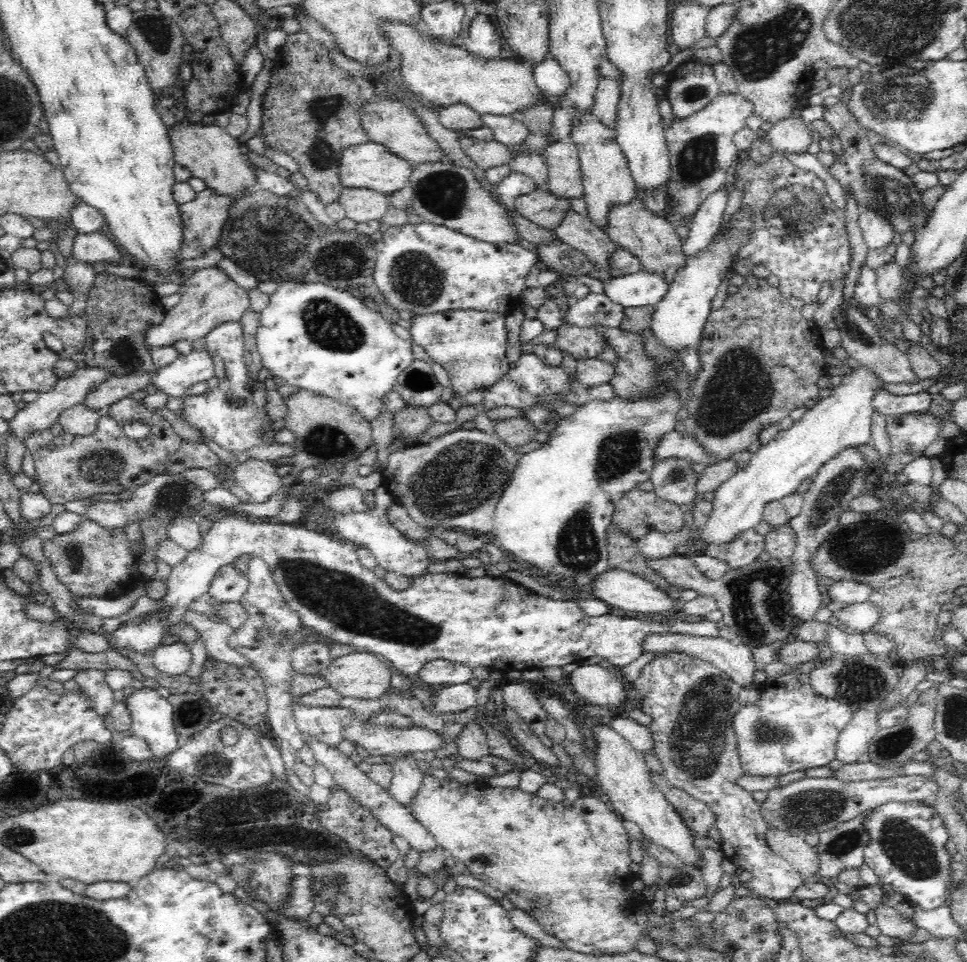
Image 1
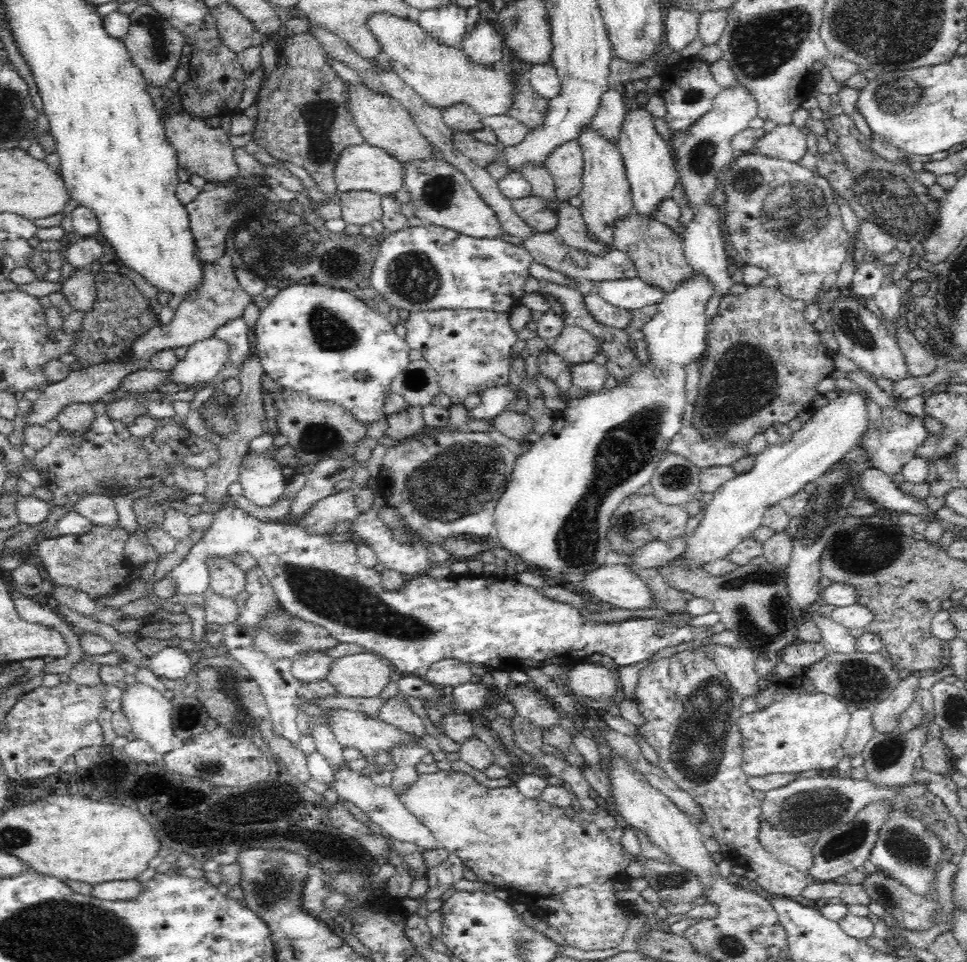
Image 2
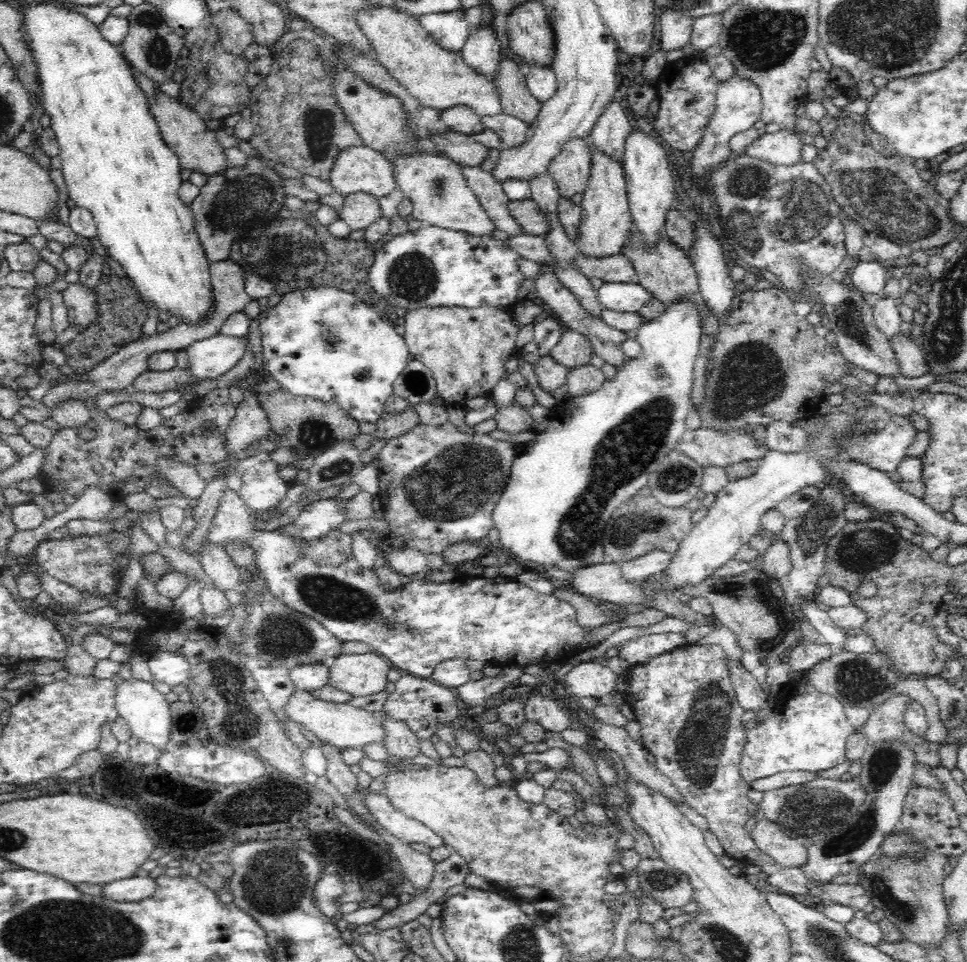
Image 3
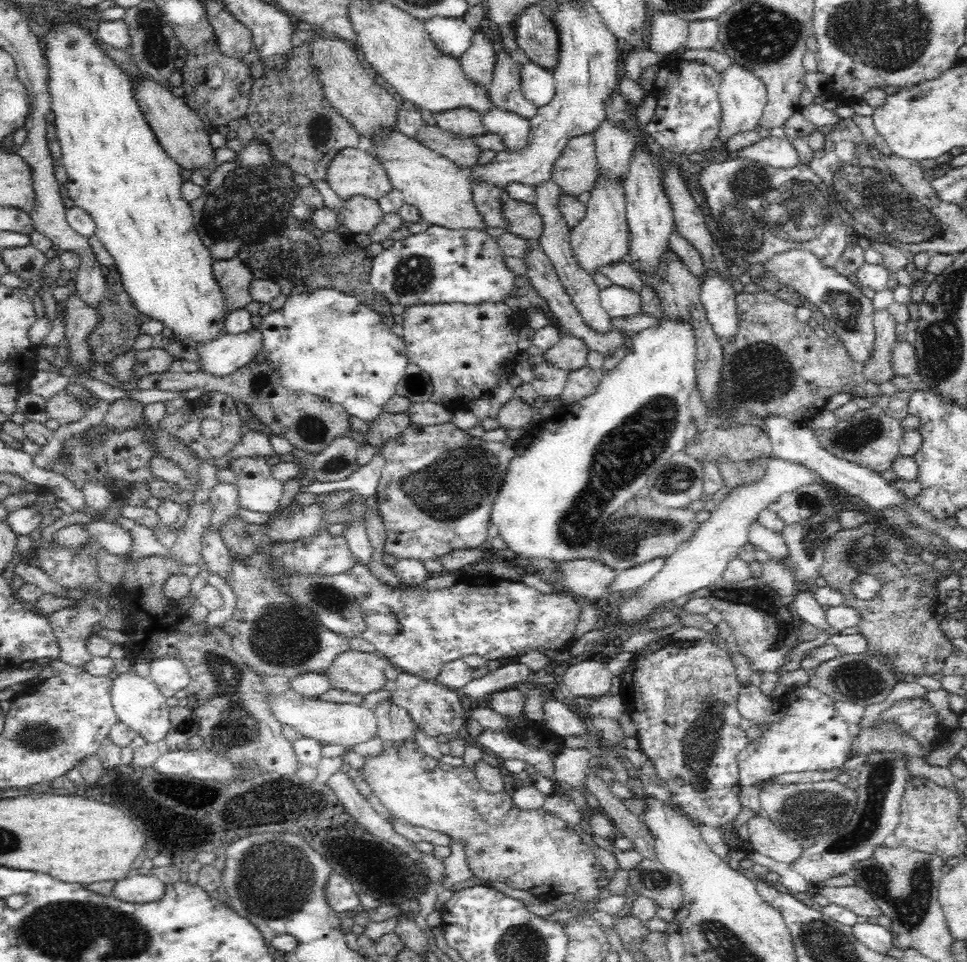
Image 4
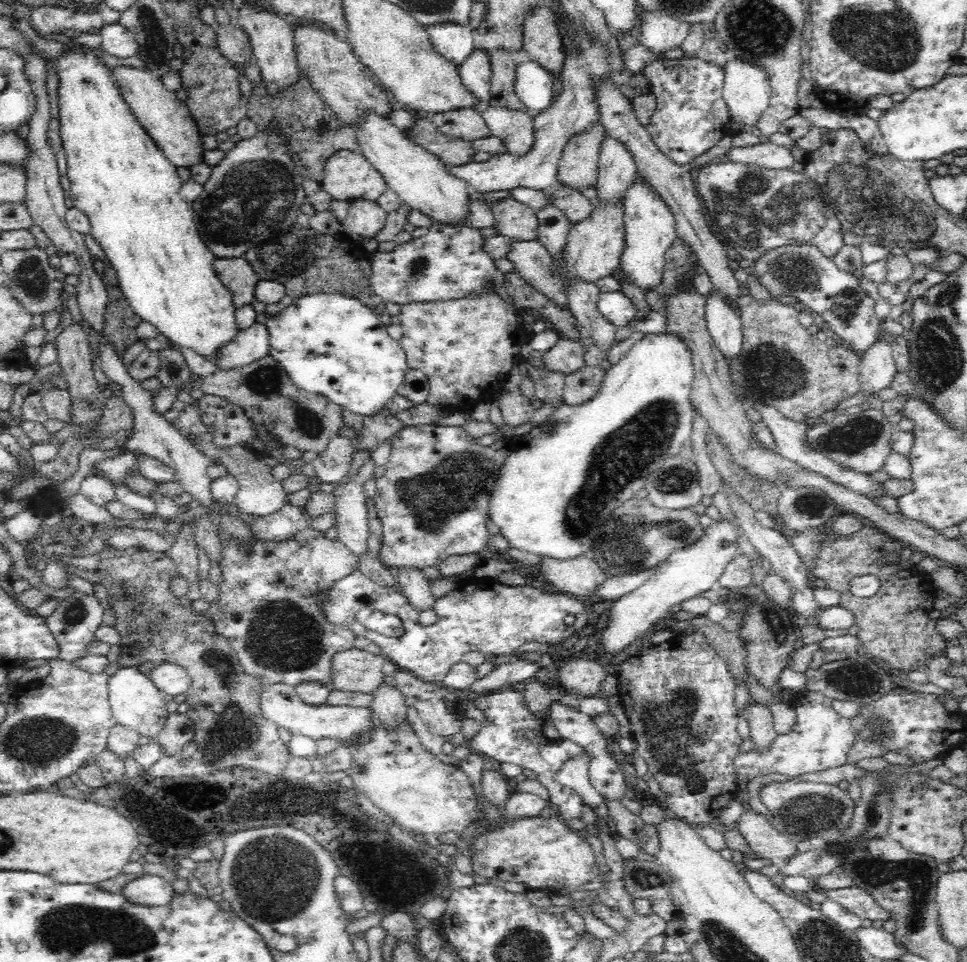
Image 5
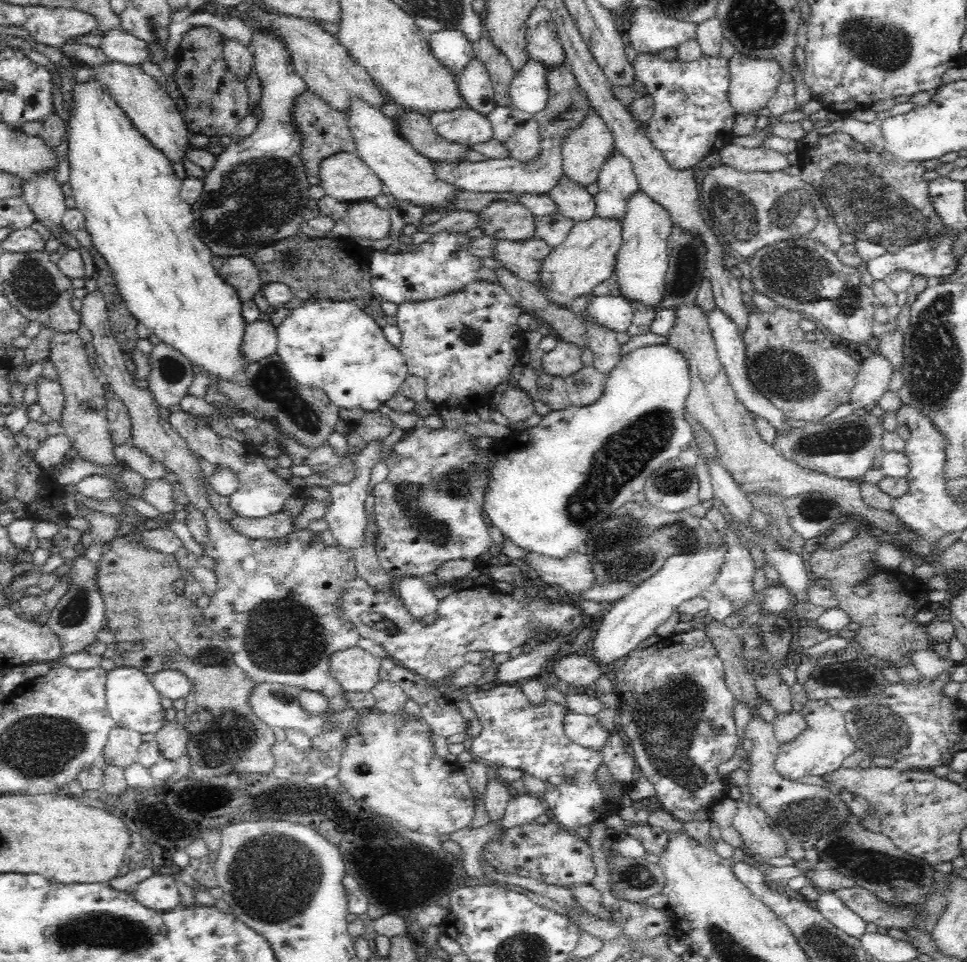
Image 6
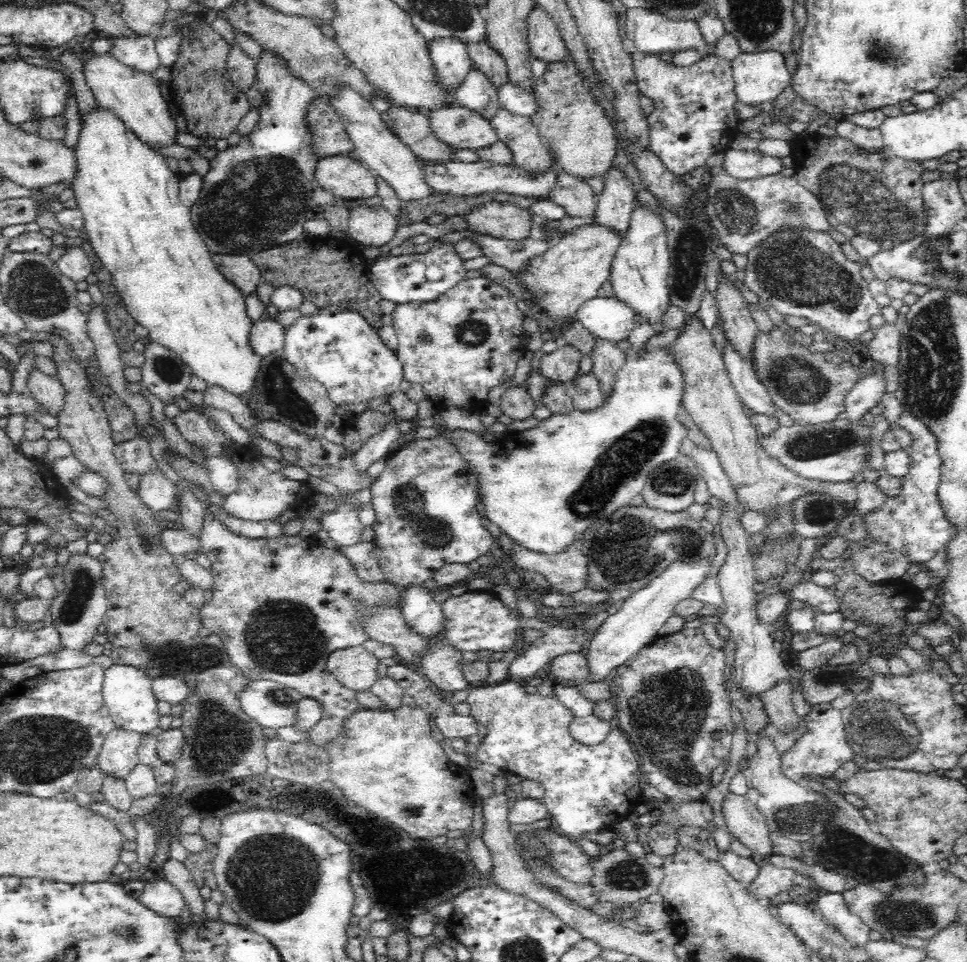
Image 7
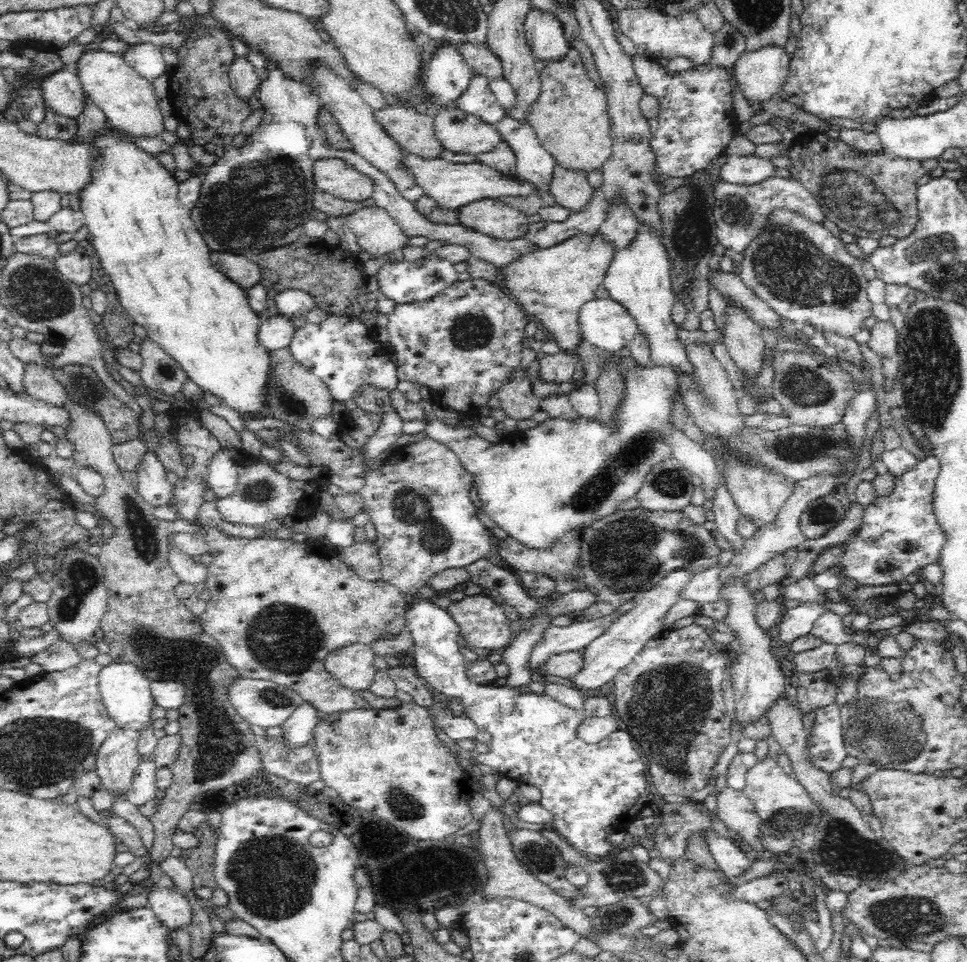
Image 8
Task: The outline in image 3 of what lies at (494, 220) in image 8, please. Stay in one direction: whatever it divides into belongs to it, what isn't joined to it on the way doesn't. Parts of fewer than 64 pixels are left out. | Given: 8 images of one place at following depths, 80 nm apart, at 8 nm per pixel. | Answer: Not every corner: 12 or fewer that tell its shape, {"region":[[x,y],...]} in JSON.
{"region":[[534,199],[511,200],[509,215],[530,236],[550,231],[548,216]]}

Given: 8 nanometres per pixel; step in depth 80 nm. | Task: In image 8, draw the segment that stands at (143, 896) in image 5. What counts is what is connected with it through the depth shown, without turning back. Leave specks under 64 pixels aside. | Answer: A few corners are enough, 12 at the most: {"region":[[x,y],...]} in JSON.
{"region":[[150,887],[156,917],[172,931],[189,930],[189,900],[176,889]]}

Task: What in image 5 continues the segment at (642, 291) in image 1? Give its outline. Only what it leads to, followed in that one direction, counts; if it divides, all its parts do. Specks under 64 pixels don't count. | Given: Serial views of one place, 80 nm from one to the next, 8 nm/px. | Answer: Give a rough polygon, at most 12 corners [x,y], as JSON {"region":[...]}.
{"region":[[602,292],[601,318],[627,326],[637,313],[634,302],[620,292]]}

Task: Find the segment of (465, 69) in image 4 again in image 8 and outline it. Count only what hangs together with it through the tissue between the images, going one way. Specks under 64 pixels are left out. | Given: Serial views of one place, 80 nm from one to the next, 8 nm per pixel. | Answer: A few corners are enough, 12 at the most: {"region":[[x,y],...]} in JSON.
{"region":[[473,75],[455,106],[494,125],[506,111],[486,77]]}

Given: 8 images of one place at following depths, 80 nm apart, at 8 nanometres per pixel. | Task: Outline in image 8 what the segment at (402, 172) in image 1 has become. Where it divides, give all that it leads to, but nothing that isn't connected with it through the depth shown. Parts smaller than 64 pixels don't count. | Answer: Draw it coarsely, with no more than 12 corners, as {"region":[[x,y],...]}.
{"region":[[342,159],[313,164],[317,190],[360,202],[373,182]]}

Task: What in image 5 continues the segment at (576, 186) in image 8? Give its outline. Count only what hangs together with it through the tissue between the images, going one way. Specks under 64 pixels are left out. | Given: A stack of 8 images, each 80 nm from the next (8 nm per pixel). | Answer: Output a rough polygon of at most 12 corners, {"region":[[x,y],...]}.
{"region":[[559,185],[552,202],[571,225],[586,220],[595,209],[581,191]]}

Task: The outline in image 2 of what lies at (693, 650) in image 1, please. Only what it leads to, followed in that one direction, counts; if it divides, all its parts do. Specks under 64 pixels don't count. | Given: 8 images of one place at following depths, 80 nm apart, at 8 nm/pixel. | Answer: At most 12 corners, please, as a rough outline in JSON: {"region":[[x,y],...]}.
{"region":[[744,646],[706,649],[743,699],[758,697],[755,653]]}

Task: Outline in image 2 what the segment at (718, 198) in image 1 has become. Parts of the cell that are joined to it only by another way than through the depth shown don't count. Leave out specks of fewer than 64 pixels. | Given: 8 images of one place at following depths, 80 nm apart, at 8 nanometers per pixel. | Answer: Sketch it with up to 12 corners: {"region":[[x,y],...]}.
{"region":[[706,202],[684,233],[690,267],[728,296],[731,280],[720,204]]}

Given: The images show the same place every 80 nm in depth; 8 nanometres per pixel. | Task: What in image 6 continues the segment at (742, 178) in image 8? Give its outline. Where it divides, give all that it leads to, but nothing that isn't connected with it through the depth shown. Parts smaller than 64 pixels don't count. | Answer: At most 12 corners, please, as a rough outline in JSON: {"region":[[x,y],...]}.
{"region":[[730,142],[720,163],[744,173],[771,173],[790,166],[787,154],[763,145],[749,149]]}

